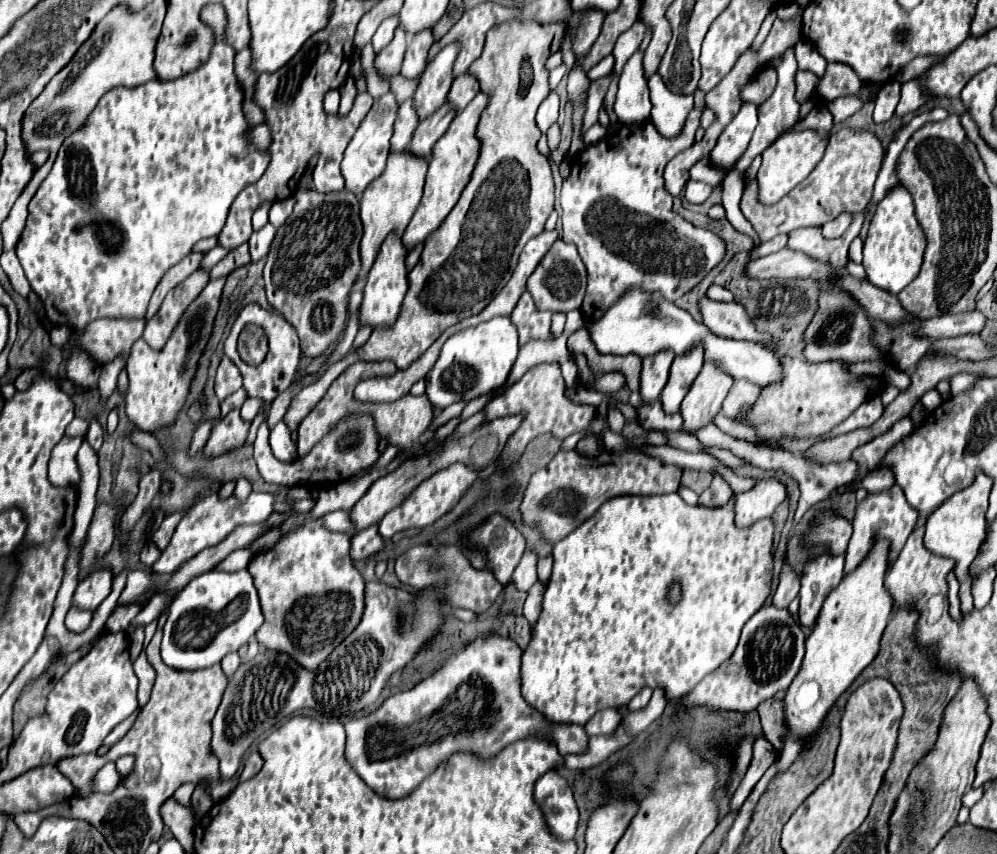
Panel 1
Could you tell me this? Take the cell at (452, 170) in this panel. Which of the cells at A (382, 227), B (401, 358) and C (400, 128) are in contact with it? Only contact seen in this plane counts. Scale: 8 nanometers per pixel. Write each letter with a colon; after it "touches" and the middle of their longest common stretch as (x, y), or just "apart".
A: touches (420, 199)
B: touches (472, 169)
C: apart

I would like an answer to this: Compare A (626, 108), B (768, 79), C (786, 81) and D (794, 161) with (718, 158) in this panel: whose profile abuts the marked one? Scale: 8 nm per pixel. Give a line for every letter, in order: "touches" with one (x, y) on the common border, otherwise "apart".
A: apart
B: touches (752, 102)
C: touches (749, 140)
D: apart

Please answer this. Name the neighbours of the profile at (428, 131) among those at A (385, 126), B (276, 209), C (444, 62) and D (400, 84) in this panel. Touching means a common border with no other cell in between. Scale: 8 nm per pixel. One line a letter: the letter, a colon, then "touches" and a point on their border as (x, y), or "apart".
A: apart
B: apart
C: touches (433, 112)
D: apart

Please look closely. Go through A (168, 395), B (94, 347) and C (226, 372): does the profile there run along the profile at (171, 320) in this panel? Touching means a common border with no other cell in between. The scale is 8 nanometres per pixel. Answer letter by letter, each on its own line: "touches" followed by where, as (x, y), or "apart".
A: touches (177, 324)
B: touches (144, 328)
C: apart

